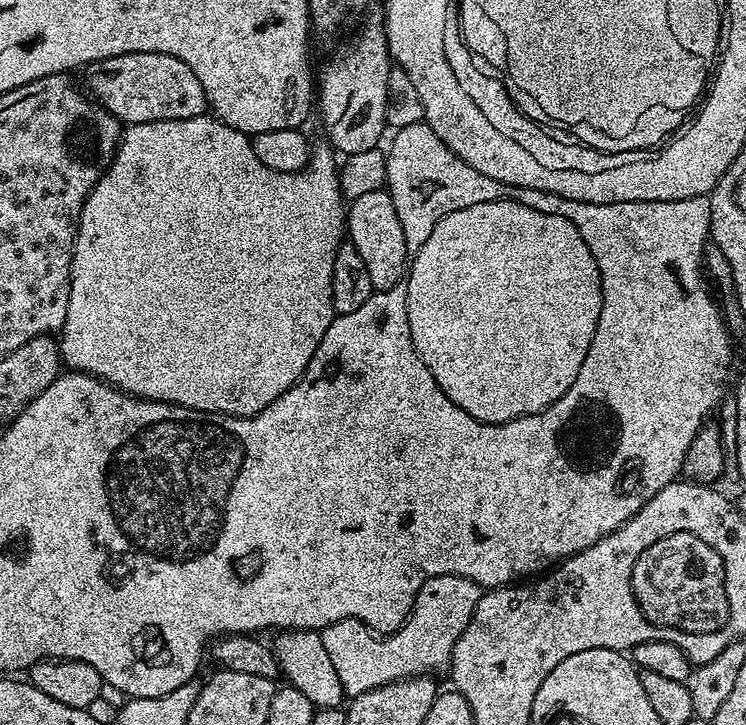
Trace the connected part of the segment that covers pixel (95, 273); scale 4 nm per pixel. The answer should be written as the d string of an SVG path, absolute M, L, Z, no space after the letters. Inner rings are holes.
M207 115L195 116L193 120L130 124L123 129L112 163L103 169L100 181L84 199L80 223L76 226L66 322L58 336L65 369L96 376L142 400L177 404L203 413L220 412L224 416L258 414L299 382L310 358L314 358L314 350L318 350L318 342L322 342L326 330L330 330L330 322L337 315L332 308L332 275L334 254L338 254L346 236L346 200L341 195L339 183L323 184L319 174L311 170L275 172L255 157L251 147L220 144L227 136L230 132L224 123Z

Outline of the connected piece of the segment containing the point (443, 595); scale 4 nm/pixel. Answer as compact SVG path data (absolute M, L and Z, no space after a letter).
M435 576L430 578L416 592L416 601L412 607L412 613L408 620L391 634L377 634L368 628L361 620L343 620L326 626L320 632L322 646L326 646L326 658L334 665L334 671L338 674L338 682L342 682L345 690L359 690L369 692L375 688L381 688L392 684L396 680L408 680L412 676L436 674L440 667L447 665L452 659L452 651L462 638L462 630L470 622L474 610L478 606L482 589L470 578L465 576Z

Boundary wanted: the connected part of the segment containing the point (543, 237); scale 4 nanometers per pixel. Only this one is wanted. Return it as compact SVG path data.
M509 200L478 202L478 206L466 206L466 210L454 210L446 214L419 244L420 249L417 252L415 249L406 272L410 338L418 358L426 362L430 374L434 374L434 382L443 390L446 398L450 398L454 406L466 410L466 414L477 421L505 424L513 416L520 415L521 412L536 411L536 408L559 396L576 375L580 361L586 360L586 350L590 350L590 342L596 333L598 318L602 315L604 305L598 262L594 262L594 254L590 254L590 246L586 246L576 223L567 216L542 214L539 210L530 210L530 206L522 206Z

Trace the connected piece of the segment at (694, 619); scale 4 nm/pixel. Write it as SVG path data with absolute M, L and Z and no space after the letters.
M679 532L648 546L631 571L631 588L643 616L656 627L704 635L720 631L727 624L724 559L697 535Z

